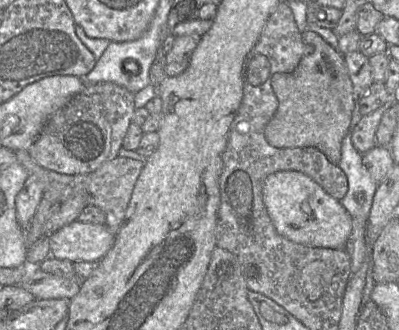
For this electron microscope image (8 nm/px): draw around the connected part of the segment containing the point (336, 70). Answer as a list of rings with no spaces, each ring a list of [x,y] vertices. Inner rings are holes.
[[[306,30],[302,32],[302,39],[307,45],[311,45],[313,47],[313,51],[306,54],[301,61],[299,62],[297,68],[290,73],[276,73],[272,76],[271,85],[272,89],[278,99],[278,109],[271,120],[265,127],[264,135],[267,142],[275,147],[275,148],[302,148],[302,147],[313,147],[321,151],[323,154],[326,155],[328,160],[333,165],[338,165],[341,159],[341,146],[342,141],[349,129],[349,125],[351,122],[352,111],[355,105],[354,101],[354,89],[353,84],[350,79],[348,69],[346,63],[344,61],[344,55],[338,51],[337,49],[333,48],[330,44],[328,44],[320,35],[315,32]]]

